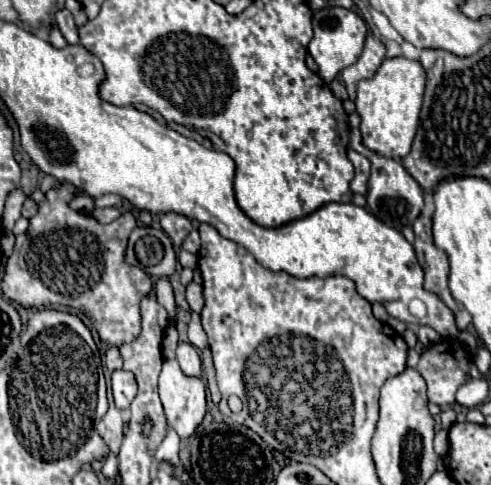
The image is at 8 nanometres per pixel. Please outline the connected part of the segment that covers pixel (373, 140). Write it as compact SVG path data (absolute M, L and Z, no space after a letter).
M404 56L386 58L378 72L374 74L374 78L360 82L356 112L362 118L360 132L364 138L362 140L364 146L394 160L400 160L404 154L408 154L418 128L424 90L426 90L424 68L420 66L418 60L408 60Z

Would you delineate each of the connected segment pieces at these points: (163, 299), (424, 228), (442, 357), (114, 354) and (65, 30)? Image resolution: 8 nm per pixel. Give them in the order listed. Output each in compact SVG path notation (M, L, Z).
M160 278L158 282L156 282L156 286L154 286L154 292L156 292L156 298L158 298L158 302L168 310L168 314L170 314L170 318L174 318L174 290L172 290L172 286L170 286L170 280L168 278Z
M418 216L412 222L412 228L416 232L416 242L414 242L414 250L418 256L418 262L426 274L426 290L432 290L436 294L440 294L440 298L444 298L444 302L456 312L456 324L458 330L466 330L468 324L472 322L472 316L460 308L460 304L454 302L450 290L448 290L448 256L444 254L444 250L440 250L434 240L432 240L432 218L428 216Z
M442 340L428 346L418 362L418 372L426 380L428 400L440 408L452 406L456 390L470 380L470 354L458 340Z
M116 346L108 348L108 352L106 352L106 366L108 366L108 370L110 370L110 372L114 372L114 370L120 370L120 368L122 368L122 358L120 358L120 354L118 354L118 348L116 348Z
M62 8L56 12L56 22L58 22L58 28L60 32L64 34L64 38L68 40L68 44L78 44L78 32L76 32L76 24L72 20L72 14L68 8Z

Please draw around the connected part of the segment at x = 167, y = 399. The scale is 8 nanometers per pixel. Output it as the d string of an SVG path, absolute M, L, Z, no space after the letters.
M164 360L158 384L170 428L174 428L182 440L190 438L204 420L204 382L200 378L184 376L176 360Z

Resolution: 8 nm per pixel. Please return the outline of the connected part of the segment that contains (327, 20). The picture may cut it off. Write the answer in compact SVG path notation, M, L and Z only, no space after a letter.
M342 6L320 8L312 12L312 28L314 28L314 38L308 44L308 52L318 64L320 68L318 74L322 78L336 78L344 68L352 66L360 58L368 28L366 28L366 22L356 12L346 10Z

